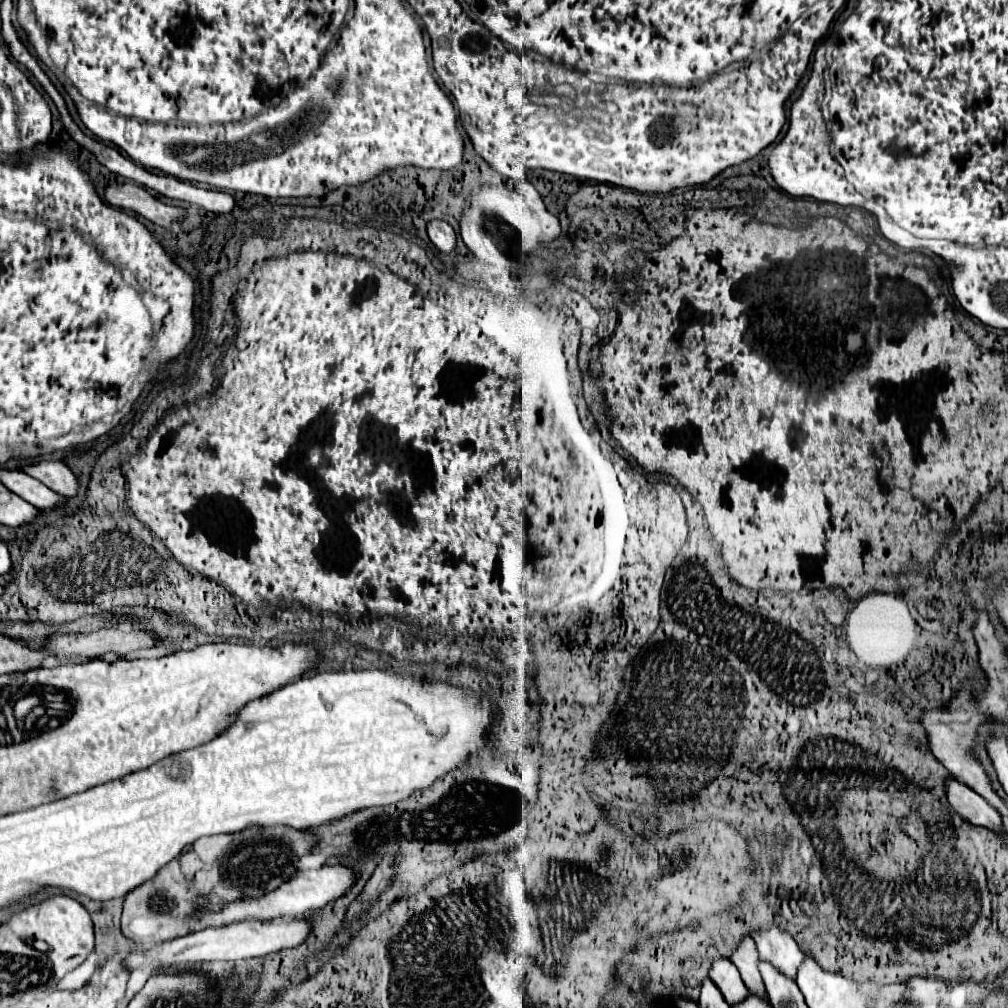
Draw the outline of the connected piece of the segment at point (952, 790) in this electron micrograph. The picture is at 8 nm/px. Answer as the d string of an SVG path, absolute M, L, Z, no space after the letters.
M947 778L945 780L945 794L947 794L949 806L961 818L965 818L969 824L985 826L985 828L991 828L995 832L1003 832L1005 830L999 812L995 808L991 808L985 802L985 798L979 796L977 792L973 792L969 786L961 784L955 778Z

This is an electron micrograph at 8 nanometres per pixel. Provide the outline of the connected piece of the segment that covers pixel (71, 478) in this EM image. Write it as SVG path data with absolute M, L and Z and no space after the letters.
M39 462L35 466L25 466L23 470L65 498L77 496L79 480L63 462Z

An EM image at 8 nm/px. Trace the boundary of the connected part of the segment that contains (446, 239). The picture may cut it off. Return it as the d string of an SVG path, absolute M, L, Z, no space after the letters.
M431 220L429 226L427 226L427 232L429 232L429 238L437 246L439 252L443 252L443 254L453 254L455 252L455 248L457 248L457 234L447 222Z

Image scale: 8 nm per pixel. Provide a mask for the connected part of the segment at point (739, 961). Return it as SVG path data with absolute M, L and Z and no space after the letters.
M743 936L735 950L731 952L729 960L737 966L737 970L741 972L741 978L745 982L745 986L749 988L749 992L765 992L765 986L763 986L763 980L761 980L761 974L757 970L757 960L759 960L759 954L757 954L757 948L755 948L755 942L749 938L749 936Z

